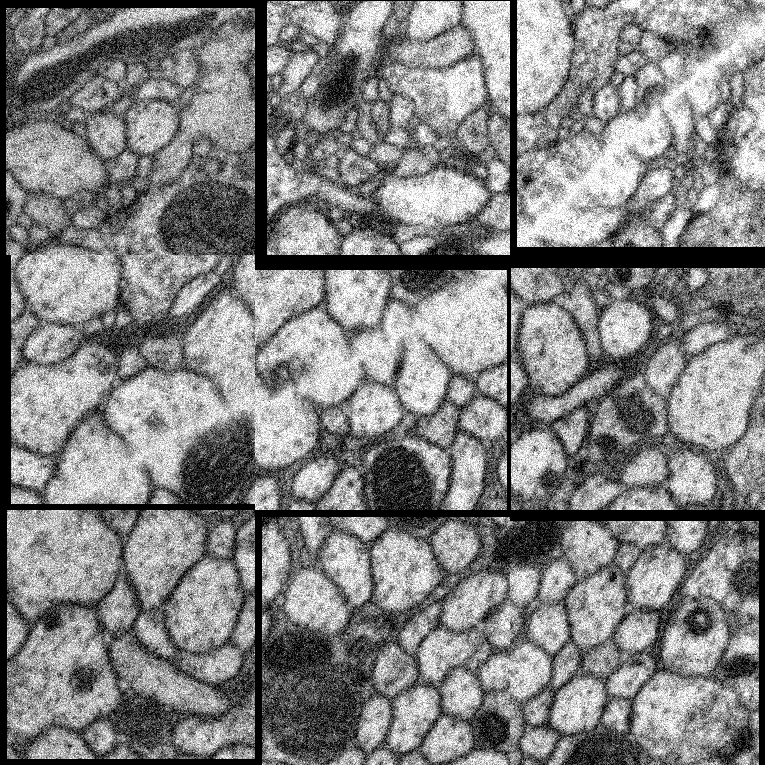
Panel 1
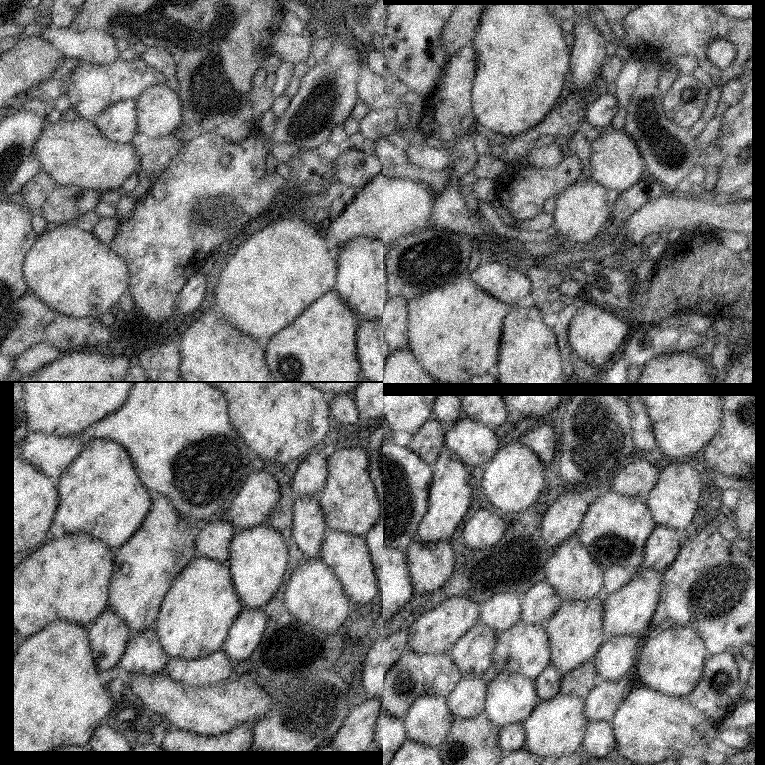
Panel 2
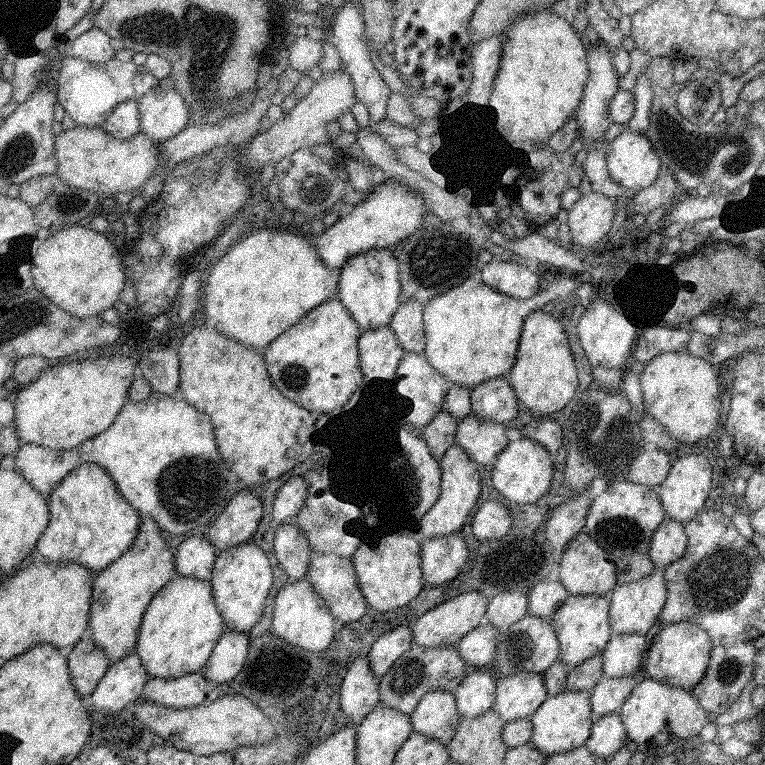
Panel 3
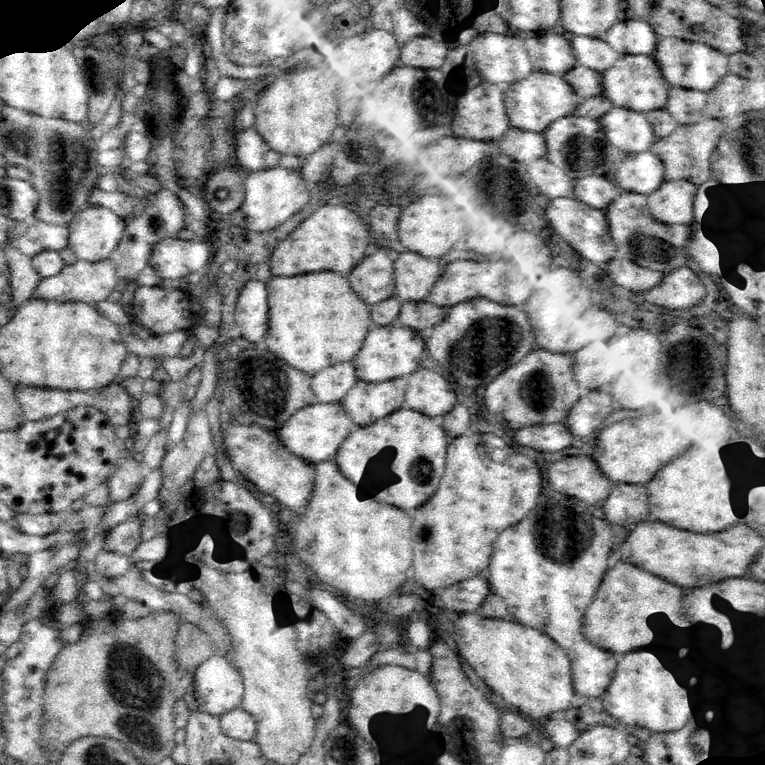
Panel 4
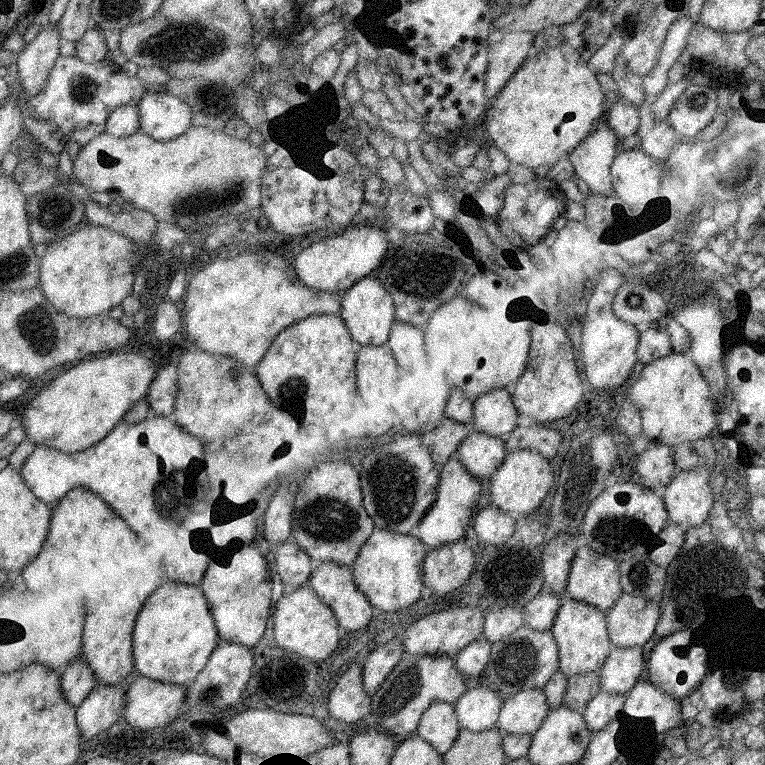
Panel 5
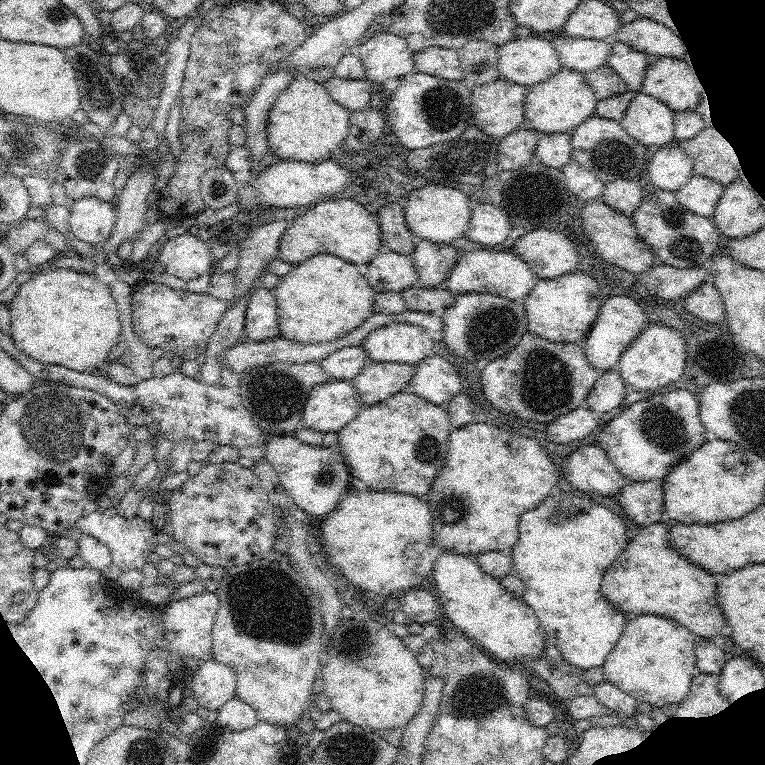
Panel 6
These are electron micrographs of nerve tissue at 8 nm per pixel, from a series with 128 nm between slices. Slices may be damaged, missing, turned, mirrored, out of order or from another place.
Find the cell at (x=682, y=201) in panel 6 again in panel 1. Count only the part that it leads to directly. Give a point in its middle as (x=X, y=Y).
(x=461, y=695)

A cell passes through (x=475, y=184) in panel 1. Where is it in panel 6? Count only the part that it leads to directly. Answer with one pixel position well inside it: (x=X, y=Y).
(x=317, y=479)

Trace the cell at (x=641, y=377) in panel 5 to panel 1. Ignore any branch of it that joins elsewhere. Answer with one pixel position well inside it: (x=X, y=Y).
(x=709, y=409)

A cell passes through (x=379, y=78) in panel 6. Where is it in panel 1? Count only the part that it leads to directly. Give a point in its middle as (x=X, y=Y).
(x=691, y=482)

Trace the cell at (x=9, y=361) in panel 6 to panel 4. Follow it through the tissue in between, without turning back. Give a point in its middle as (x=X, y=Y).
(x=116, y=403)

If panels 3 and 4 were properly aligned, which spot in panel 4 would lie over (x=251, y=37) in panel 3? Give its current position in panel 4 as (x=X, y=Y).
(x=116, y=639)

